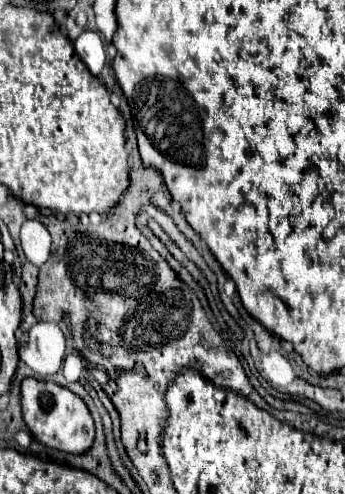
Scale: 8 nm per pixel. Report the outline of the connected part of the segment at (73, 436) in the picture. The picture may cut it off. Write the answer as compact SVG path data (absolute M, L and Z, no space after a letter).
M33 377L23 379L21 383L21 407L23 419L37 441L51 449L59 449L73 455L83 455L91 449L95 439L95 423L87 405L67 387L61 387L51 381L39 381Z

